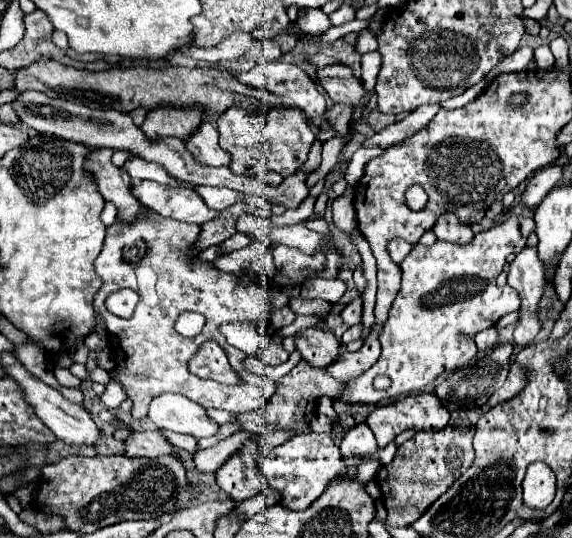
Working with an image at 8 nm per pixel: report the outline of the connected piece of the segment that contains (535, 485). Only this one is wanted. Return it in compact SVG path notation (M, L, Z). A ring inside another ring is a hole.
M534 462L528 467L522 483L523 501L533 509L543 509L553 501L556 488L556 477L550 467Z

